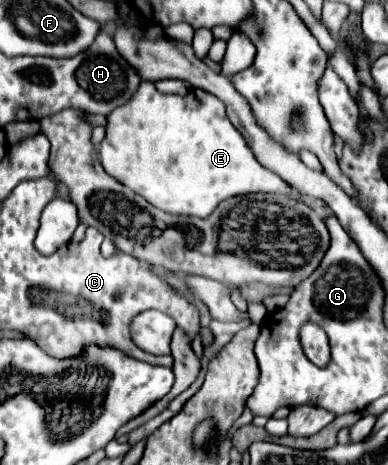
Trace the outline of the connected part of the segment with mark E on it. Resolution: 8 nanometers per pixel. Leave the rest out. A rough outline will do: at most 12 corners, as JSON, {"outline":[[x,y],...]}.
{"outline":[[142,82],[104,170],[168,214],[292,194],[204,90]]}

